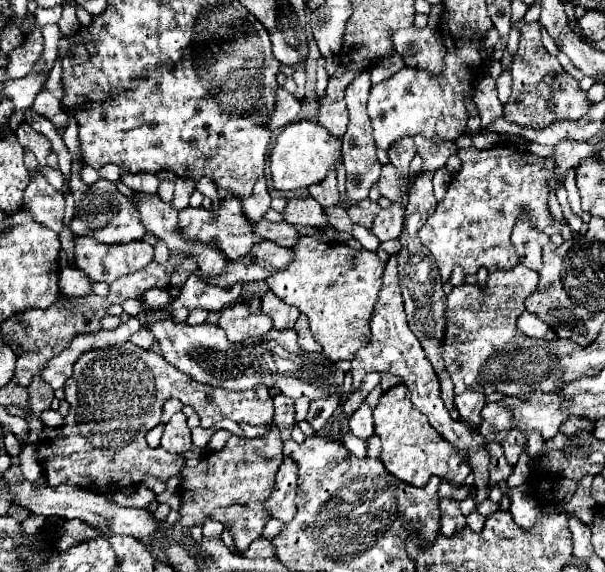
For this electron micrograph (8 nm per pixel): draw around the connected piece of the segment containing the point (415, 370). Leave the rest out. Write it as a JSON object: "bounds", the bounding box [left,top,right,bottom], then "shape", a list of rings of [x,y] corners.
{"bounds":[352,257,488,501],"shape":[[[390,257],[386,263],[386,271],[384,271],[384,283],[380,289],[380,297],[376,301],[376,309],[372,315],[372,339],[370,343],[358,351],[358,355],[352,359],[352,375],[354,375],[354,391],[360,387],[362,377],[370,371],[378,371],[378,373],[392,373],[396,377],[400,377],[410,393],[412,393],[412,405],[422,411],[430,425],[452,445],[456,445],[460,451],[464,451],[464,457],[470,461],[472,473],[474,473],[474,487],[478,489],[478,501],[484,501],[488,497],[488,451],[486,451],[486,443],[482,443],[482,437],[466,423],[462,421],[454,421],[442,399],[440,399],[440,383],[438,377],[420,345],[420,341],[416,339],[416,335],[408,329],[406,323],[406,313],[404,313],[404,303],[402,303],[402,293],[400,293],[400,285],[398,285],[398,271],[396,271],[396,257]]]}

